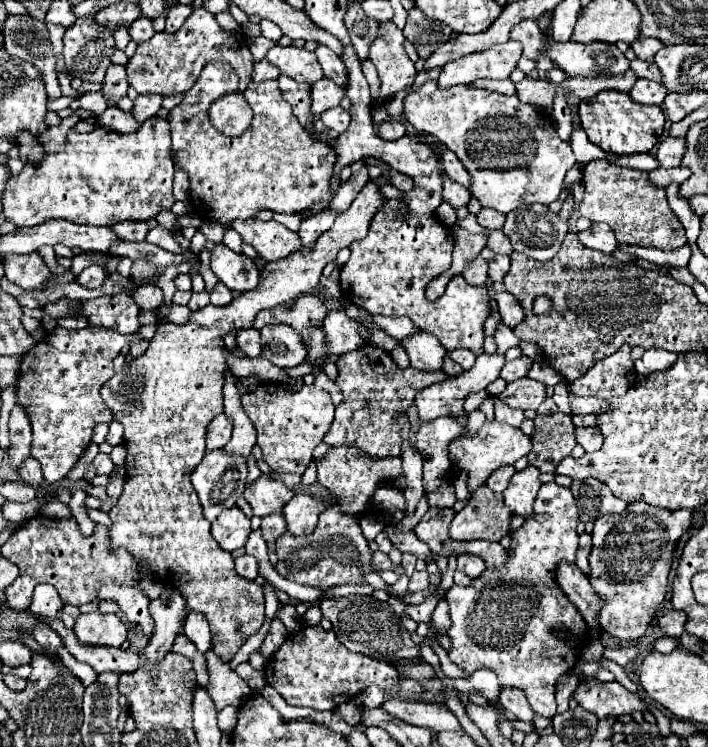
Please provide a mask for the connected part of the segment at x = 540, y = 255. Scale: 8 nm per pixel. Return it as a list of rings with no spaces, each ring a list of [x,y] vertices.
[[[534,203],[534,205],[524,205],[522,209],[514,209],[512,213],[508,213],[502,231],[510,239],[516,253],[524,253],[526,257],[532,257],[538,261],[550,261],[558,253],[564,241],[564,235],[568,233],[568,223],[562,223],[556,213],[548,211],[546,205]]]

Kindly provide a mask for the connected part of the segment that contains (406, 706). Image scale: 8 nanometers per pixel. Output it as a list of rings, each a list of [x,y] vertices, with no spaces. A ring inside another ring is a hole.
[[[388,699],[382,703],[382,709],[410,725],[424,727],[428,731],[458,731],[460,721],[456,715],[444,707],[434,703],[412,703],[412,701],[400,701],[400,699]]]

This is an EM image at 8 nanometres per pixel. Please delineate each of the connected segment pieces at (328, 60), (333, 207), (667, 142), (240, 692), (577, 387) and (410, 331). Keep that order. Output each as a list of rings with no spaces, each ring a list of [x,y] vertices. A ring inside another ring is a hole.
[[[318,45],[314,53],[318,57],[318,63],[322,65],[324,77],[328,77],[334,83],[338,83],[340,87],[344,87],[346,85],[346,67],[342,65],[342,59],[332,49],[328,49],[326,45]]]
[[[362,167],[360,171],[352,173],[352,177],[348,181],[340,183],[340,187],[338,187],[338,191],[330,203],[330,211],[334,211],[336,215],[344,213],[350,207],[350,203],[356,199],[356,195],[360,193],[360,189],[368,183],[368,179],[370,177],[366,173],[366,167]]]
[[[666,137],[660,147],[658,147],[658,163],[660,167],[668,169],[668,167],[678,167],[680,165],[680,159],[684,155],[684,139],[670,139]]]
[[[214,649],[206,651],[208,671],[210,671],[210,687],[208,693],[220,711],[226,705],[240,705],[246,697],[250,697],[250,687],[236,675],[230,663],[224,663]]]
[[[622,345],[614,355],[608,355],[602,361],[598,361],[580,379],[570,383],[570,393],[602,399],[624,395],[636,383],[630,351],[630,345]]]
[[[374,317],[374,323],[384,329],[396,341],[404,341],[418,333],[420,329],[410,321],[410,317]]]

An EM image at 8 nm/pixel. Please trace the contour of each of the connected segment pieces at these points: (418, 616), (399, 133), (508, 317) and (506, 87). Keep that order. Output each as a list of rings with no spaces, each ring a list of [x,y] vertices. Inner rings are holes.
[[[390,597],[388,603],[396,609],[398,615],[406,613],[406,615],[410,615],[416,623],[426,623],[428,627],[432,627],[432,611],[434,611],[438,599],[436,599],[436,597],[430,597],[430,599],[426,599],[426,601],[420,603],[420,605],[404,605],[404,603],[400,603],[400,601],[396,601],[396,599]]]
[[[388,119],[388,121],[384,121],[384,123],[380,125],[378,135],[380,135],[382,139],[386,139],[386,141],[396,141],[396,139],[404,137],[404,125],[402,125],[402,121],[398,121],[398,119]]]
[[[496,293],[496,303],[498,311],[502,315],[502,323],[508,327],[516,327],[520,321],[524,321],[524,313],[520,303],[510,295],[510,293]]]
[[[482,79],[482,81],[476,81],[474,85],[486,87],[486,89],[492,89],[492,91],[500,91],[500,93],[506,93],[506,95],[516,95],[516,87],[514,87],[514,83],[510,79],[502,79],[502,81]]]

